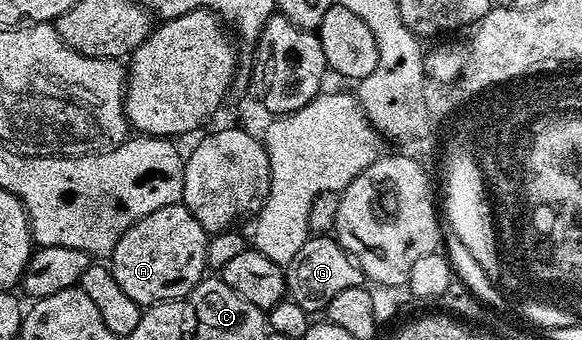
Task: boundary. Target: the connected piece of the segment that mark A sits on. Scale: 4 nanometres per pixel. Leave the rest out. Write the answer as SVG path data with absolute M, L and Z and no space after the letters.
M184 204L159 208L159 212L151 212L151 216L143 216L143 220L127 228L107 265L119 288L142 308L156 302L185 300L206 277L209 239L210 235Z

